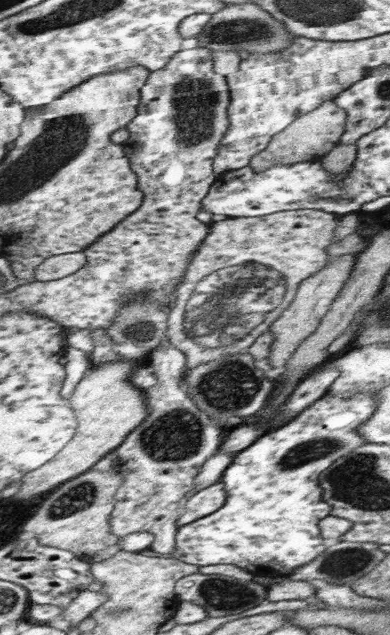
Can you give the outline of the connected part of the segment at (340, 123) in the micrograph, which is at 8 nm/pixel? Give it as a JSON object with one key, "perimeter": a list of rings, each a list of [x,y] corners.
{"perimeter":[[[327,100],[315,110],[295,118],[281,133],[275,135],[266,150],[262,150],[250,159],[249,167],[253,172],[261,172],[277,165],[293,165],[321,159],[338,144],[345,127],[346,111],[333,100]]]}

